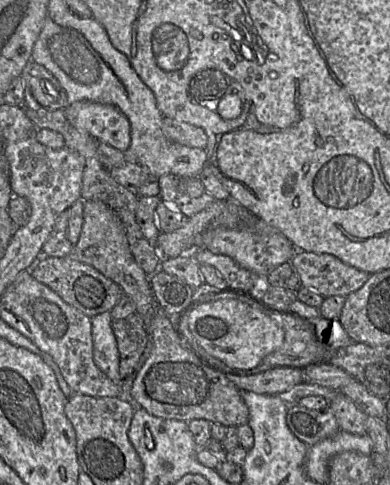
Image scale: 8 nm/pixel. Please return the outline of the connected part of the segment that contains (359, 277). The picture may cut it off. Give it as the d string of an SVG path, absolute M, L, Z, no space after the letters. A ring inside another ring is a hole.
M296 251L290 260L302 287L326 297L348 296L360 289L370 274L342 262L331 254Z

